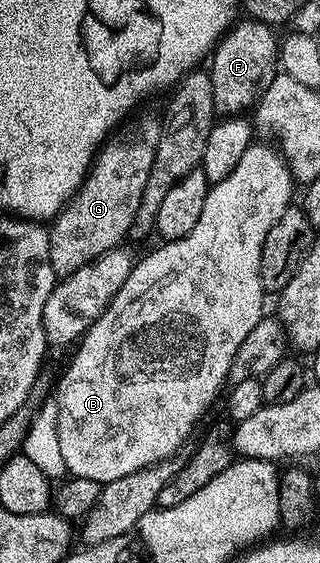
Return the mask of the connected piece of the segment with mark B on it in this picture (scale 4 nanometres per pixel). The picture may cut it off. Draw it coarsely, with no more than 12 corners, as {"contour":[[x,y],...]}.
{"contour":[[244,149],[56,383],[67,472],[179,454],[264,317],[296,180]]}

